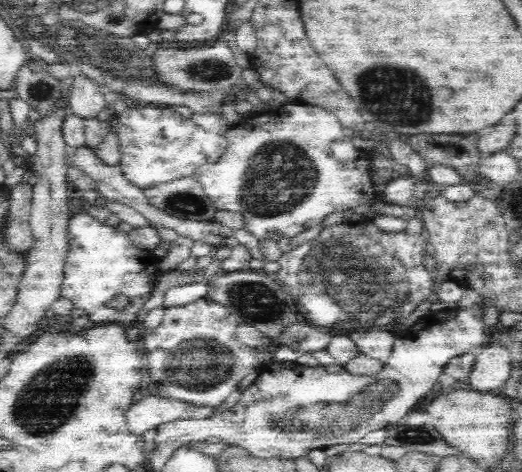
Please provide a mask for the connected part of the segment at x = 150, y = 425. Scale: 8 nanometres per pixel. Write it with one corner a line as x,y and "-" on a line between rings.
143,392
143,400
131,404
127,412
127,424
131,432
143,436
147,430
155,430
159,424
171,420
197,420
213,416
215,408
197,408
189,402
167,398
167,396
149,396

